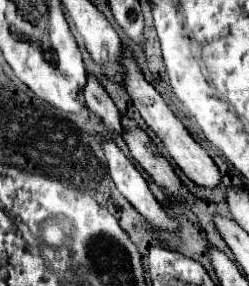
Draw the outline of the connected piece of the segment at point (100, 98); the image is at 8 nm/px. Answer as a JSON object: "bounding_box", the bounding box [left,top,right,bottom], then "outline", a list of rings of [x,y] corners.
{"bounding_box":[84,73,122,133],"outline":[[[88,73],[86,75],[86,85],[84,85],[84,101],[86,107],[96,113],[106,125],[110,125],[116,133],[122,133],[122,125],[120,125],[120,111],[116,109],[114,101],[110,99],[110,95],[104,91],[102,83],[98,81],[96,75]]]}

